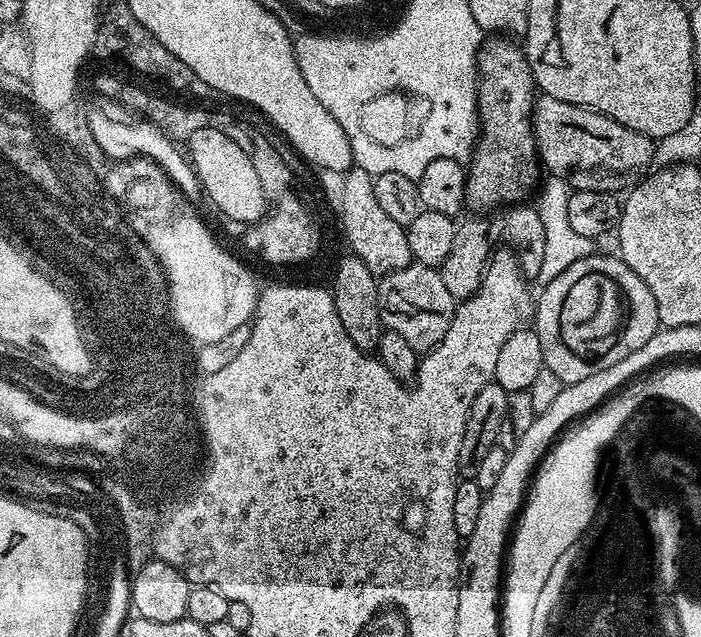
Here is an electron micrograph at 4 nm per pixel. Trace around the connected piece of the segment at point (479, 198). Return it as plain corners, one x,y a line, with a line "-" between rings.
500,34
493,35
481,43
476,66
476,111
480,118
480,130
470,157
470,167
466,172
464,199
469,209
492,208
495,204
516,206
527,201
524,199
528,195
533,195
541,179
540,172
542,173
538,163
536,138
528,140
528,160
522,158
518,152
520,144
526,144
522,142
520,134
526,134
526,108
532,108
536,102
536,79
532,77
523,47
515,39
505,38

